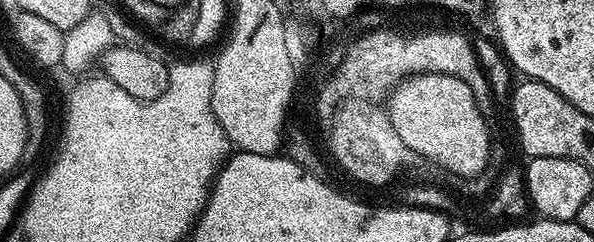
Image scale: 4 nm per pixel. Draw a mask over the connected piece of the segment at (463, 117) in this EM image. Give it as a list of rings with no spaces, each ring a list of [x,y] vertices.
[[[424,72],[418,75],[408,76],[397,83],[397,87],[388,96],[388,113],[395,127],[396,133],[400,134],[402,143],[410,147],[418,155],[438,163],[440,167],[452,174],[460,176],[476,176],[484,170],[484,164],[488,162],[489,146],[492,135],[486,124],[487,117],[480,114],[477,109],[474,91],[460,82],[455,76],[444,73]]]

